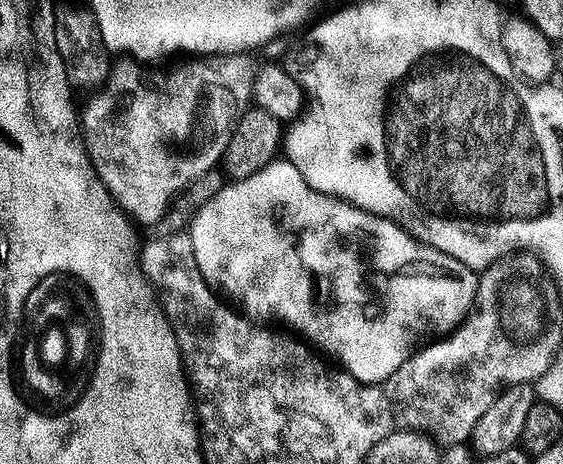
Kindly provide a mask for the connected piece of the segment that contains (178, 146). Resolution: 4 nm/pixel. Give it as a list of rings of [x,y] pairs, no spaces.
[[[237,54],[234,56],[213,56],[211,58],[196,58],[185,68],[180,68],[172,76],[172,81],[163,88],[160,84],[155,84],[152,80],[147,80],[146,77],[140,76],[140,72],[135,68],[137,65],[124,64],[120,69],[113,71],[109,75],[106,85],[99,91],[100,95],[96,100],[92,101],[84,110],[82,110],[82,135],[84,138],[84,147],[88,150],[88,157],[92,160],[92,170],[96,173],[96,179],[103,187],[107,188],[108,193],[116,203],[128,213],[129,217],[137,225],[155,226],[161,218],[172,208],[174,201],[189,184],[201,178],[207,171],[217,167],[223,161],[224,151],[232,137],[232,129],[236,121],[240,120],[244,113],[248,111],[253,103],[252,87],[256,81],[258,64],[252,61],[253,57],[248,54]]]

